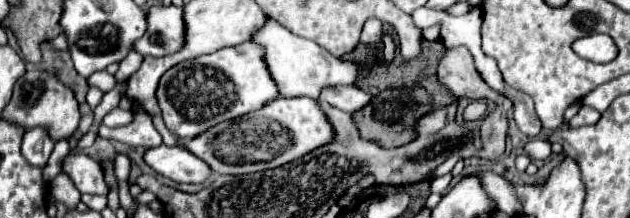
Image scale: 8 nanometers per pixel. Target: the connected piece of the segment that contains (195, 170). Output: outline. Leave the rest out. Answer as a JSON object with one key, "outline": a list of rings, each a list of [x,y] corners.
{"outline":[[[157,146],[147,150],[145,162],[159,174],[185,184],[205,184],[213,170],[195,154],[191,154],[187,148],[179,146]]]}

